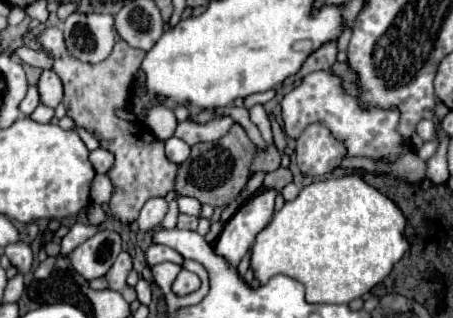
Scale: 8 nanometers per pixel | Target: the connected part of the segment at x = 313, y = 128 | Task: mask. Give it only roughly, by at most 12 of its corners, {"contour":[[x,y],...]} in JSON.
{"contour":[[319,123],[297,139],[297,165],[325,175],[341,165],[345,145]]}

